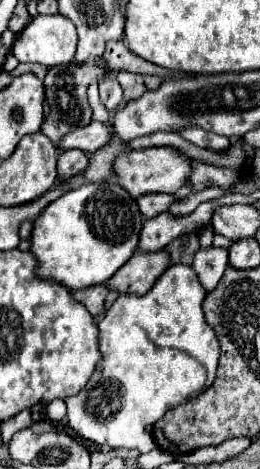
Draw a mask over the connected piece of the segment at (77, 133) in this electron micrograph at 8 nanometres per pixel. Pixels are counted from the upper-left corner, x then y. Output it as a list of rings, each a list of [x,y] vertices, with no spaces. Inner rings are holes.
[[[92,120],[88,126],[76,128],[74,132],[68,132],[58,142],[58,150],[66,152],[70,148],[80,148],[86,154],[94,154],[96,150],[100,150],[108,142],[110,142],[110,124],[102,124],[102,122]]]

